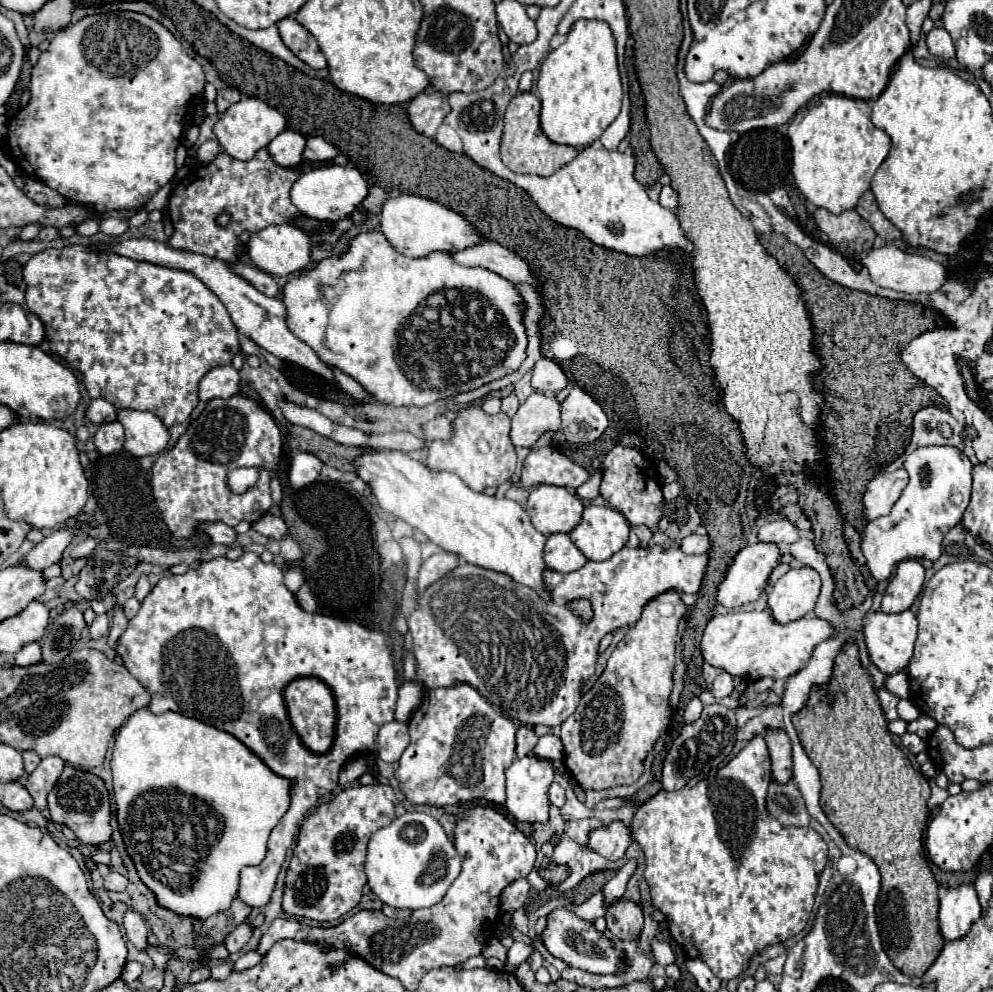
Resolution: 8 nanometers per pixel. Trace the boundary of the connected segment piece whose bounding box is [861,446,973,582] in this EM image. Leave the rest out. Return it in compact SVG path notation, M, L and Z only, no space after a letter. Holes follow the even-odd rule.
M923 446L913 450L903 468L909 474L909 482L893 504L887 516L869 522L861 532L861 550L865 554L869 572L875 580L889 580L895 566L909 558L937 560L941 556L943 536L961 522L963 512L971 498L971 462L953 446ZM873 544L889 544L873 552Z

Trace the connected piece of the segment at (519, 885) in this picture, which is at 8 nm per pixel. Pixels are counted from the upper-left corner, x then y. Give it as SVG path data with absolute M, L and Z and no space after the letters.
M525 880L523 882L511 882L501 894L501 908L505 912L513 912L513 910L521 908L527 892L529 892L529 882L525 882Z

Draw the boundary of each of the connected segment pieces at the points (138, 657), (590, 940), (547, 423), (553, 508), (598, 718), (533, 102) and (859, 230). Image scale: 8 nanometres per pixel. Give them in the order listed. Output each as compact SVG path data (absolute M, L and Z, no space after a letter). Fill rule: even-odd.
M245 552L237 560L213 558L209 562L201 562L199 568L189 570L183 576L167 574L161 578L151 594L143 600L139 612L129 620L127 630L119 638L117 656L151 694L149 710L153 714L171 710L215 726L243 742L255 756L263 760L263 764L273 774L293 780L291 806L279 824L271 830L265 860L259 866L247 866L241 870L239 898L253 908L265 906L283 868L287 848L293 844L295 834L299 832L299 826L303 824L309 810L317 806L323 796L331 794L337 788L339 772L347 760L355 758L359 752L361 756L375 752L379 728L393 720L399 686L395 680L391 652L385 646L385 636L357 622L345 622L333 616L305 612L297 604L295 594L283 584L283 570L273 562L261 562L261 558L253 552ZM299 676L315 676L323 680L327 686L331 686L337 698L339 714L335 742L325 754L307 750L299 742L299 736L289 722L283 690L291 680Z
M557 908L549 914L547 930L543 932L543 944L547 952L553 954L555 958L561 958L569 966L587 970L591 974L621 974L625 968L623 954L615 950L615 944L607 938L607 954L605 954L605 934L597 932L591 922L581 920L579 916L575 916L571 910L565 908Z
M533 392L511 418L511 442L513 446L531 448L539 436L547 430L555 430L555 442L563 444L565 438L561 436L561 410L559 402L551 394Z
M541 484L529 492L525 510L533 526L541 534L549 536L573 530L583 514L583 502L577 500L567 488Z
M667 590L643 606L641 618L629 626L625 638L617 644L607 660L605 672L597 678L593 688L583 694L577 710L561 724L565 764L575 780L587 790L605 790L613 786L633 784L643 774L643 760L655 746L657 738L669 726L669 694L673 688L673 660L675 660L675 636L679 620L685 614L685 604L675 590Z
M519 92L511 98L505 118L503 118L503 136L501 136L501 160L503 164L517 174L553 174L559 166L571 162L579 154L577 148L553 144L539 126L539 108L541 100L533 92Z
M817 208L813 216L817 226L831 238L833 246L845 256L859 250L869 250L873 246L875 230L855 210L831 214L825 208Z

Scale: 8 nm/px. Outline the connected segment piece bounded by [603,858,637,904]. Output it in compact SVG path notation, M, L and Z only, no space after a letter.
M631 858L631 860L627 860L625 862L625 866L603 886L603 894L605 894L605 904L607 902L615 902L615 898L621 898L623 896L623 892L625 892L625 886L627 886L627 882L629 882L629 878L633 876L633 872L635 872L635 860Z

